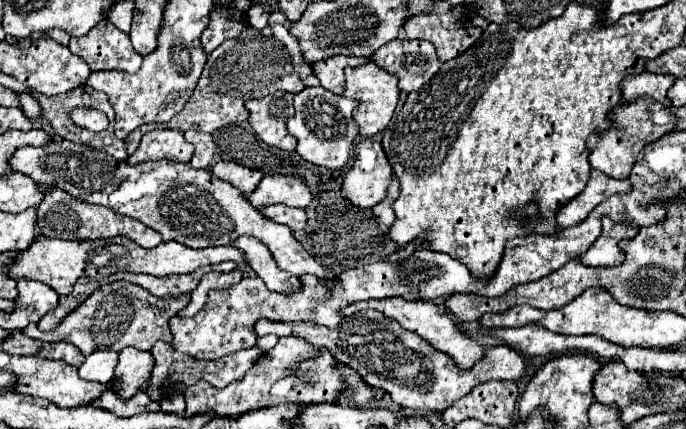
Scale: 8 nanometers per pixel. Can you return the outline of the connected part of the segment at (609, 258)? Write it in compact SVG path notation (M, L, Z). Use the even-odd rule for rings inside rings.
M603 219L601 237L579 257L583 265L591 267L615 267L625 261L625 253L619 249L621 239L631 239L637 235L635 227L627 227L623 223L613 223L611 219Z

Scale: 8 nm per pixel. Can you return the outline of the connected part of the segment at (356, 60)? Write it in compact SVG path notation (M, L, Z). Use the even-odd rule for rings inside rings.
M329 57L329 61L317 61L313 65L315 77L321 81L321 87L341 95L345 89L345 75L343 69L347 65L359 67L365 61L371 61L371 57Z

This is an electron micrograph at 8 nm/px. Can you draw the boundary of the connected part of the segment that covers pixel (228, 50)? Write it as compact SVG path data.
M249 29L243 31L237 39L223 41L207 59L201 79L191 95L189 103L183 107L181 113L175 115L175 129L177 131L203 131L213 133L229 123L245 121L249 117L245 103L249 99L261 99L271 91L289 91L299 93L305 89L303 81L297 77L291 65L291 57L283 55L287 47L271 35L271 29Z

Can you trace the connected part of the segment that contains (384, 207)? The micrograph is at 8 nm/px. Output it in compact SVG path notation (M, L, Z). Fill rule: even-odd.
M385 199L385 201L381 201L379 205L375 205L373 207L373 213L387 225L387 227L391 227L393 225L393 221L395 221L395 213L393 213L393 209L391 209L391 203Z

